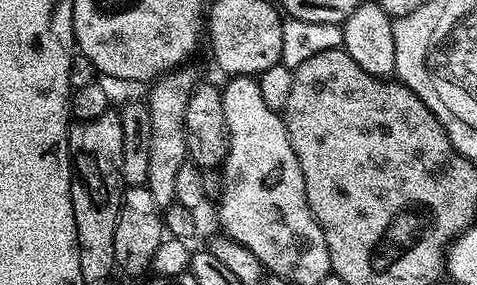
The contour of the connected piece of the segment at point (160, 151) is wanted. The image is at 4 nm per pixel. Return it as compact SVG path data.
M177 69L161 75L151 84L152 92L146 96L150 109L150 173L148 174L147 189L150 197L154 197L154 205L161 209L168 208L176 202L174 181L178 177L178 169L188 159L186 149L186 101L198 82L188 69Z

